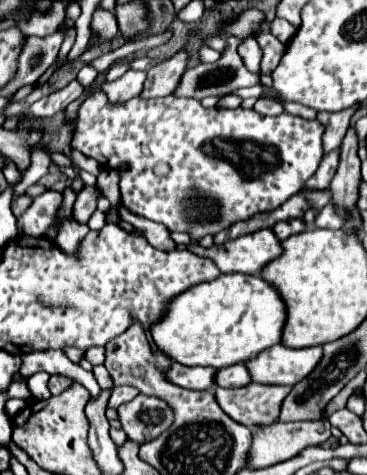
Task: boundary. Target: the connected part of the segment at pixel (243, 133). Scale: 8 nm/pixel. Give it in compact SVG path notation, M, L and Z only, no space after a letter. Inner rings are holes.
M98 91L78 109L72 149L120 173L122 203L130 213L162 223L170 231L188 231L194 239L202 239L208 233L216 235L240 219L248 219L260 211L272 211L298 193L322 161L322 135L324 127L318 119L302 119L290 113L266 117L242 107L206 109L196 99L180 99L174 95L160 99L134 97L126 103L110 103ZM160 163L168 165L166 175L156 175L156 165Z

